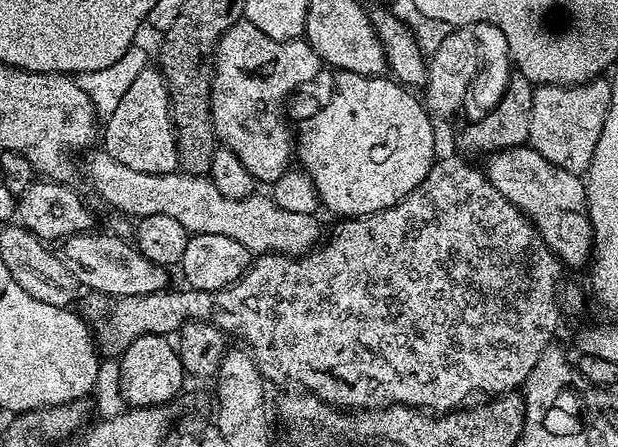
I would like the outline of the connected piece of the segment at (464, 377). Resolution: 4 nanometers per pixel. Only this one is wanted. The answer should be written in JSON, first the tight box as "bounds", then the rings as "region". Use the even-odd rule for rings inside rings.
{"bounds":[83,157,563,412],"region":[[[438,157],[429,169],[428,176],[402,202],[395,203],[391,208],[363,218],[346,218],[338,221],[336,223],[338,226],[330,234],[328,231],[324,241],[314,246],[308,254],[300,256],[262,254],[254,257],[244,276],[222,290],[166,288],[158,294],[147,296],[136,294],[126,298],[110,298],[107,294],[90,293],[89,299],[85,302],[83,318],[95,335],[98,351],[102,355],[120,356],[132,342],[139,340],[139,336],[148,334],[173,336],[183,324],[206,322],[219,328],[230,339],[238,338],[242,342],[238,343],[251,351],[253,363],[259,368],[262,378],[270,383],[294,382],[295,385],[302,386],[305,389],[302,391],[308,392],[312,397],[322,398],[329,405],[346,412],[384,410],[387,406],[416,406],[426,412],[452,412],[464,407],[468,403],[465,401],[472,394],[500,396],[524,387],[543,350],[553,344],[557,338],[557,325],[561,322],[562,310],[559,305],[557,285],[561,282],[563,267],[561,261],[551,252],[551,248],[547,248],[547,244],[539,236],[533,221],[522,210],[515,208],[515,204],[511,204],[511,200],[507,200],[507,196],[503,196],[503,192],[499,192],[495,184],[491,184],[484,169],[477,167],[476,170],[464,157],[456,157]]]}

